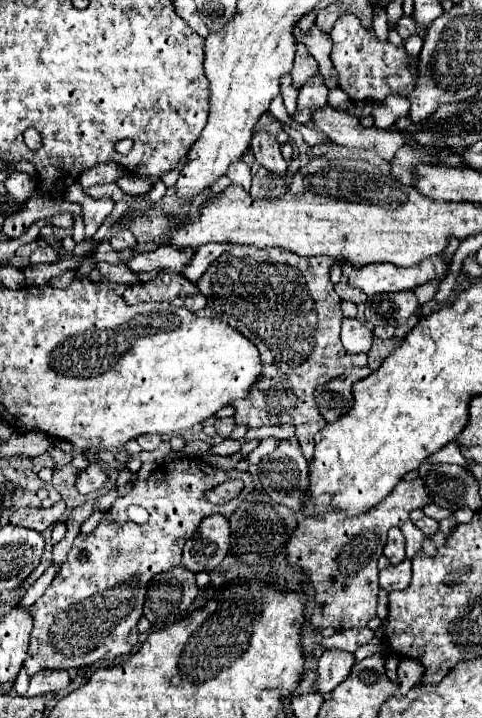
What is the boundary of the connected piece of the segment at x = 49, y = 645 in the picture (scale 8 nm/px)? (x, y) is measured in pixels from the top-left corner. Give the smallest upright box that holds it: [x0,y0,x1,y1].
[27,458,253,674]

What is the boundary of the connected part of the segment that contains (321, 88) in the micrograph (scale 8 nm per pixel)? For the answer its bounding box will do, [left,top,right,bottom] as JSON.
[293,74,329,124]

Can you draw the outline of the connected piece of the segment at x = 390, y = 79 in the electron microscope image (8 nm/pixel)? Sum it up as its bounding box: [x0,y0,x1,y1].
[329,14,415,102]

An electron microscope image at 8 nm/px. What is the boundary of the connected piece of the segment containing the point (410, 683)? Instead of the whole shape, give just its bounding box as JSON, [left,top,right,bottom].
[397,658,425,696]

